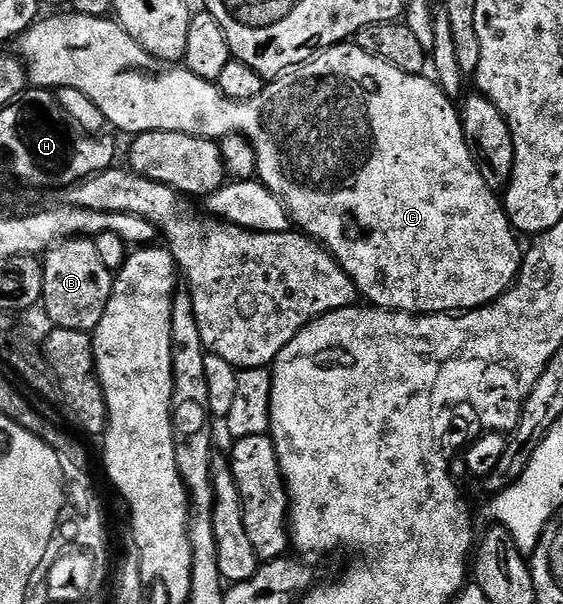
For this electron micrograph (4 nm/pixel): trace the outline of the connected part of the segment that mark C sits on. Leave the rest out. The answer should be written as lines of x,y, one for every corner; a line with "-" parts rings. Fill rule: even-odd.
88,18
83,21
85,24
76,24
73,26
69,32
56,32
53,36
48,36
36,49
32,52
32,57
26,60
26,68
30,73
30,80
33,85
37,84
40,88
58,88
57,90
68,91
78,91
79,94
84,94
86,98
90,98
90,102
94,104
105,115
107,123
111,125
112,128
121,128
124,132
133,132
133,137
139,138
142,136
147,136
153,133
168,133
171,136
196,136
199,140
211,140
213,142
220,142
224,137
233,134
243,133
245,137
250,141
253,148
256,150
256,156
259,160
259,173
258,180
259,183
263,184
265,188
268,188
277,198
282,201
285,208
288,209
291,217
292,223
303,235
313,239
317,244
324,245
327,251
332,253
334,259
344,267
348,277
353,280
356,284
357,293
361,297
364,296
369,305
373,308
379,308
381,310
387,310
390,312
410,312
413,314
419,314
421,316
435,316
437,314
463,314
465,312
474,312
481,308
487,308
488,305
496,303
501,296
504,295
510,288
515,285
518,277
522,272
522,248
520,252
520,244
516,239
518,239
518,233
515,228
512,227
511,222
508,221
508,214
504,210
504,206
501,197
495,192
490,185
486,182
486,178
482,178
480,173
480,167
476,164
476,157
474,155
474,149
468,144
468,139
464,136
464,123
460,121
460,114
457,105
449,98
446,93
440,89
439,83
435,79
429,78
428,76
407,76
402,70
398,70
394,66
390,66
381,60
379,55
373,54
371,51
368,52
352,52
344,61
340,64
340,69
337,70
333,76
324,76
321,80
316,80
313,84
304,84
301,88
296,88
293,90
289,96
284,96
272,109
268,112
268,117
264,120
264,128
259,124
258,121
252,120
244,128
244,123
247,122
248,116
241,105
235,104
234,101
229,100
227,96
224,95
223,91
219,87
210,84
198,78
193,74
193,72
187,70
170,70
168,66
165,66
161,61
157,60
155,56
150,55
145,48
142,47
138,42
134,42
134,38
130,38
130,34
124,31
120,27
119,23
111,22
102,18

